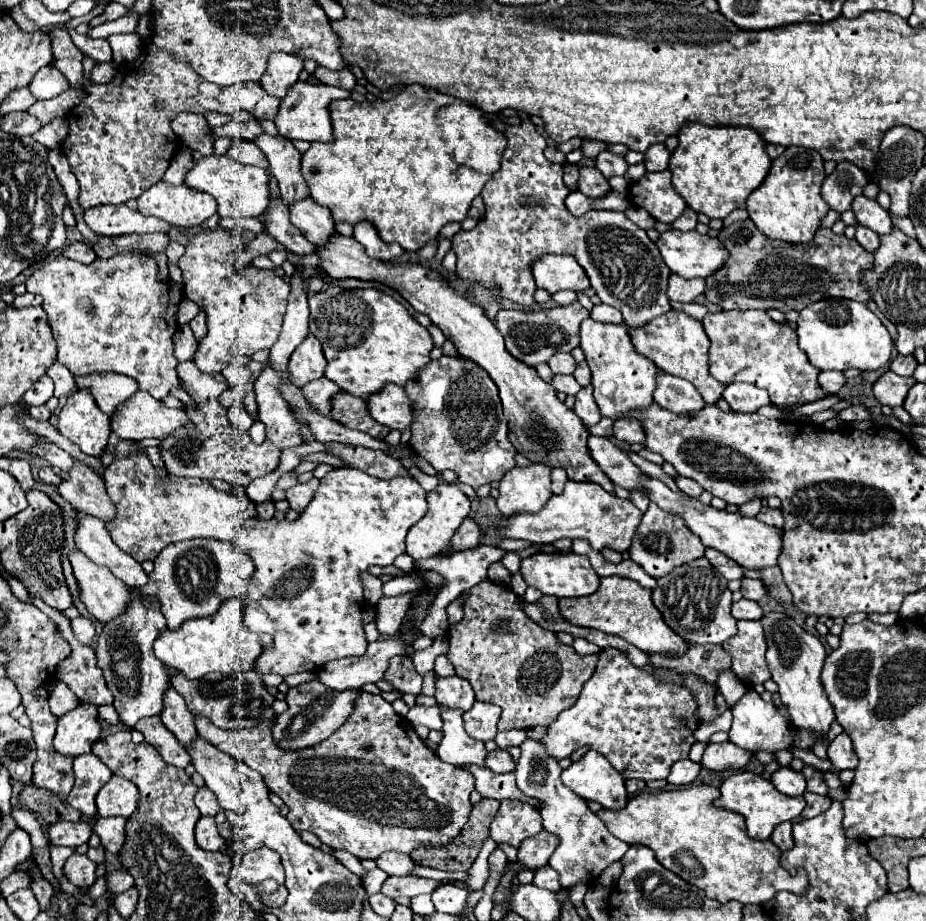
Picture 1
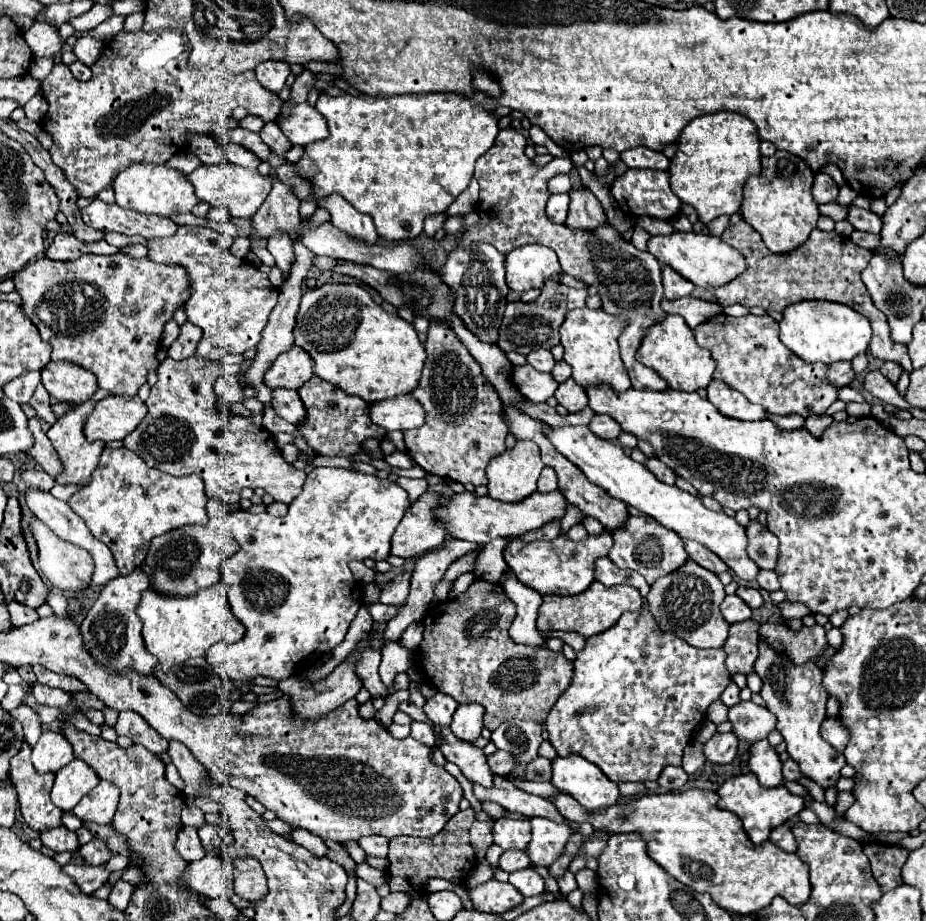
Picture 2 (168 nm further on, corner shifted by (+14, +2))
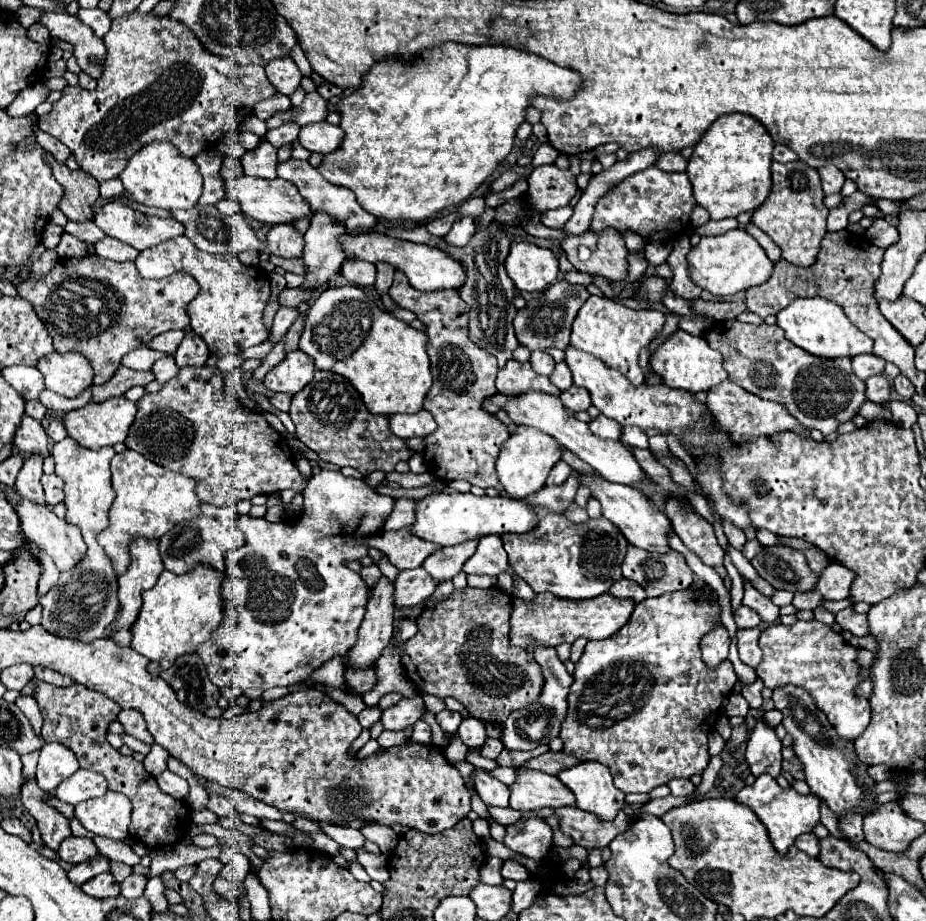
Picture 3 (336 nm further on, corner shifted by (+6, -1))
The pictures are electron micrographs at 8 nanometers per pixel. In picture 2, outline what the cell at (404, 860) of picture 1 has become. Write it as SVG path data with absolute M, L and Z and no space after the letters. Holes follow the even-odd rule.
M365 836L359 840L359 846L365 850L367 856L377 856L377 858L385 858L387 856L387 838L381 836Z

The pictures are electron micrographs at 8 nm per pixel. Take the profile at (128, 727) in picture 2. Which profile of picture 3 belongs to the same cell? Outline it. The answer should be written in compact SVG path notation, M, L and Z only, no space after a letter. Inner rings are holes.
M121 709L121 713L117 715L117 721L125 727L125 733L131 737L137 737L139 741L151 745L153 737L151 733L147 733L147 725L141 717L141 713L137 713L137 709Z

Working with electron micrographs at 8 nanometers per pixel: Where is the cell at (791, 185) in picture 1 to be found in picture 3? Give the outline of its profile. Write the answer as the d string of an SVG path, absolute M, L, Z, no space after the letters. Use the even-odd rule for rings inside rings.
M803 161L795 163L773 163L773 189L767 201L753 211L751 223L767 233L783 251L783 259L793 265L807 267L813 265L819 253L819 243L827 233L827 215L829 209L823 205L823 191L819 173L805 165Z

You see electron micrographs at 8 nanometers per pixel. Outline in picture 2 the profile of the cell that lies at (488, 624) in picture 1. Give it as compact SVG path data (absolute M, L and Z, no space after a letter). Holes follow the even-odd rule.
M475 578L467 592L457 600L435 604L423 618L425 634L419 650L415 652L417 666L421 666L423 678L437 690L453 696L459 704L477 702L485 708L485 728L491 732L509 718L533 718L545 720L557 698L569 688L573 678L573 662L563 652L553 652L547 646L521 646L509 638L509 626L515 618L515 604L505 596L501 584L491 584L483 578Z

